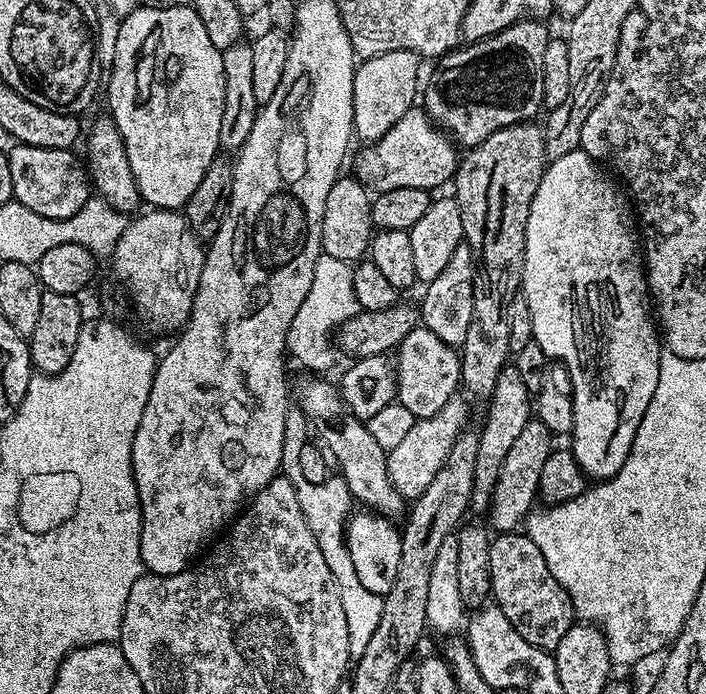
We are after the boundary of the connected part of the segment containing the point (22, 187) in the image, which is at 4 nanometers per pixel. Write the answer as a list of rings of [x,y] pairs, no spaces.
[[[16,144],[9,149],[10,174],[13,175],[13,199],[40,217],[69,220],[91,199],[92,186],[87,169],[71,149],[54,150]]]

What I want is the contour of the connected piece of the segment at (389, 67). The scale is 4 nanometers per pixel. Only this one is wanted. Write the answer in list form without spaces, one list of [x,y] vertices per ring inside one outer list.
[[[390,50],[386,54],[370,56],[357,63],[354,74],[354,118],[352,119],[357,141],[371,142],[382,138],[382,134],[386,134],[386,130],[390,130],[390,126],[394,126],[394,122],[398,122],[398,118],[406,114],[406,110],[414,107],[418,100],[418,89],[422,84],[420,64],[422,64],[421,57],[410,50]]]

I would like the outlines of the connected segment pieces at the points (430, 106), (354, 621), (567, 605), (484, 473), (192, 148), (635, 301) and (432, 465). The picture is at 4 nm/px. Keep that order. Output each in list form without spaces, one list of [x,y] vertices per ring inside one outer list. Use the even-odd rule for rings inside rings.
[[[520,20],[497,36],[465,43],[439,57],[440,69],[433,74],[432,81],[429,84],[427,81],[422,88],[422,107],[428,113],[428,119],[464,150],[477,148],[499,128],[535,121],[536,115],[544,108],[542,57],[546,42],[550,39],[548,26],[539,20]]]
[[[329,474],[326,482],[306,482],[306,478],[302,478],[296,493],[298,504],[302,506],[302,514],[306,514],[306,522],[322,550],[322,558],[326,558],[326,566],[330,566],[338,582],[342,610],[346,613],[346,630],[350,634],[349,657],[359,658],[362,650],[366,650],[370,638],[374,635],[374,629],[378,627],[378,622],[382,618],[384,598],[362,586],[362,581],[354,571],[354,562],[350,562],[348,545],[344,541],[349,519],[354,512],[350,486],[346,486],[343,476]]]
[[[513,530],[497,535],[490,546],[491,599],[510,618],[510,626],[534,646],[545,650],[555,650],[558,642],[570,630],[574,622],[572,603],[566,590],[550,574],[542,550],[523,531]]]
[[[505,366],[498,374],[498,382],[492,395],[487,397],[488,417],[484,420],[484,429],[479,429],[478,458],[474,462],[474,490],[472,491],[471,511],[487,513],[492,502],[492,491],[498,482],[498,474],[502,474],[502,462],[506,462],[506,453],[514,447],[514,441],[522,429],[534,416],[533,393],[522,386],[522,378],[515,366]]]
[[[192,6],[137,7],[120,20],[110,68],[112,73],[106,76],[106,112],[124,139],[126,157],[141,201],[156,210],[183,209],[190,194],[198,190],[202,174],[206,174],[210,162],[217,159],[221,151],[222,110],[226,98],[223,51],[210,42],[202,20]]]
[[[582,150],[562,154],[562,158],[552,160],[542,174],[542,182],[538,182],[538,194],[534,194],[534,202],[530,202],[530,214],[526,222],[526,238],[524,239],[524,278],[522,291],[526,302],[529,303],[530,316],[533,318],[533,336],[538,346],[553,361],[564,360],[568,367],[568,376],[572,379],[570,391],[572,393],[572,430],[570,433],[570,451],[583,470],[585,477],[592,482],[609,480],[626,462],[632,449],[634,438],[638,434],[638,426],[650,406],[650,398],[654,398],[654,386],[658,386],[660,373],[660,354],[662,340],[658,335],[658,324],[650,311],[650,296],[646,265],[642,259],[642,244],[638,239],[638,220],[634,215],[633,205],[623,191],[619,192],[606,177],[600,173],[601,165]]]
[[[460,394],[452,396],[450,402],[446,402],[442,410],[438,410],[438,414],[425,420],[417,420],[414,426],[410,426],[406,438],[398,442],[398,446],[387,449],[390,482],[394,482],[394,490],[398,490],[405,501],[417,500],[426,490],[426,486],[434,482],[434,474],[442,470],[442,462],[446,462],[446,456],[450,454],[454,442],[461,432],[465,431],[467,424],[464,423],[468,420],[468,408],[464,405],[463,398],[465,399]]]

